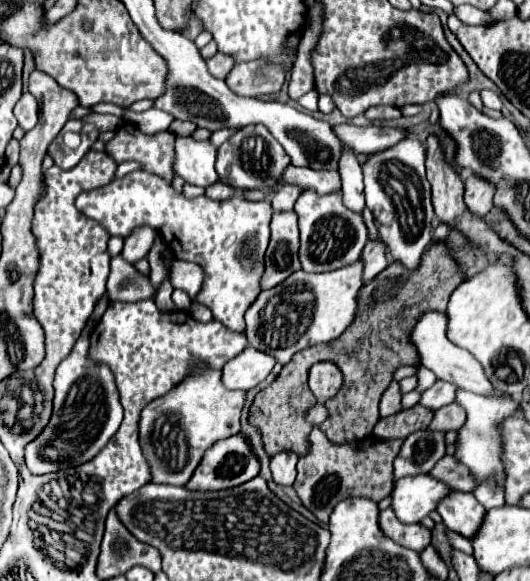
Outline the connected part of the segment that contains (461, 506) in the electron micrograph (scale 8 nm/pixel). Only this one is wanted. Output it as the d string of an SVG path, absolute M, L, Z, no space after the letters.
M453 491L447 499L439 503L437 511L451 531L467 539L475 537L475 531L479 531L479 525L485 519L485 507L477 503L471 493L463 491Z

